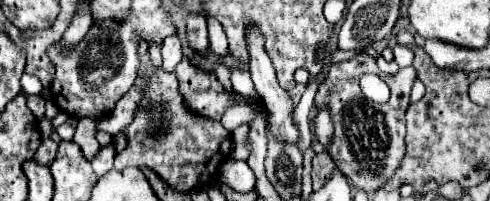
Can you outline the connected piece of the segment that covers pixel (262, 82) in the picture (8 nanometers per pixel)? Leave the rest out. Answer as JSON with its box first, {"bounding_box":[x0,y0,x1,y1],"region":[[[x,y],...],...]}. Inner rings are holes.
{"bounding_box":[248,25,298,145],"region":[[[248,25],[248,53],[250,75],[268,111],[272,133],[280,141],[288,141],[294,145],[298,139],[298,129],[292,123],[294,103],[290,95],[278,85],[272,61],[268,53],[264,53],[264,37],[260,37],[260,29],[256,29],[256,25]]]}

